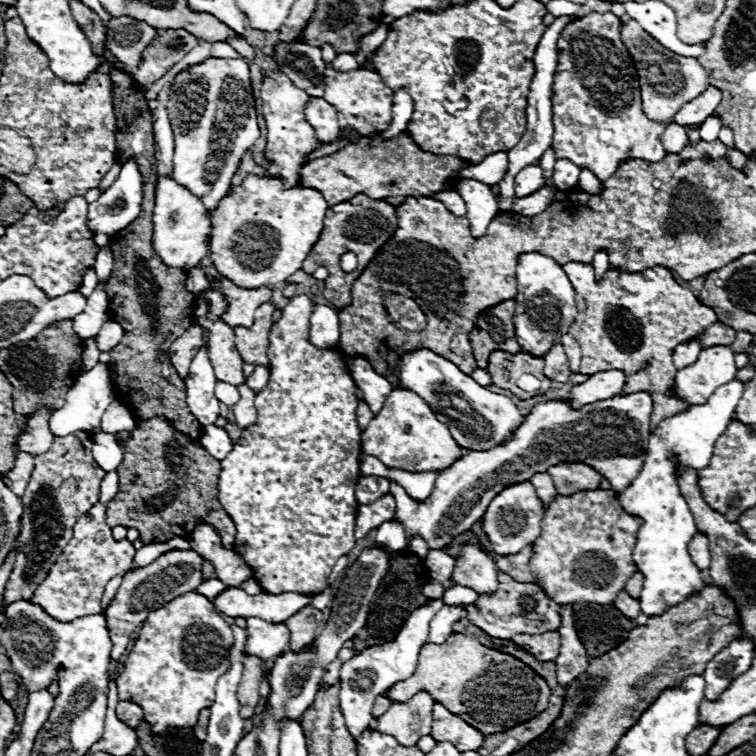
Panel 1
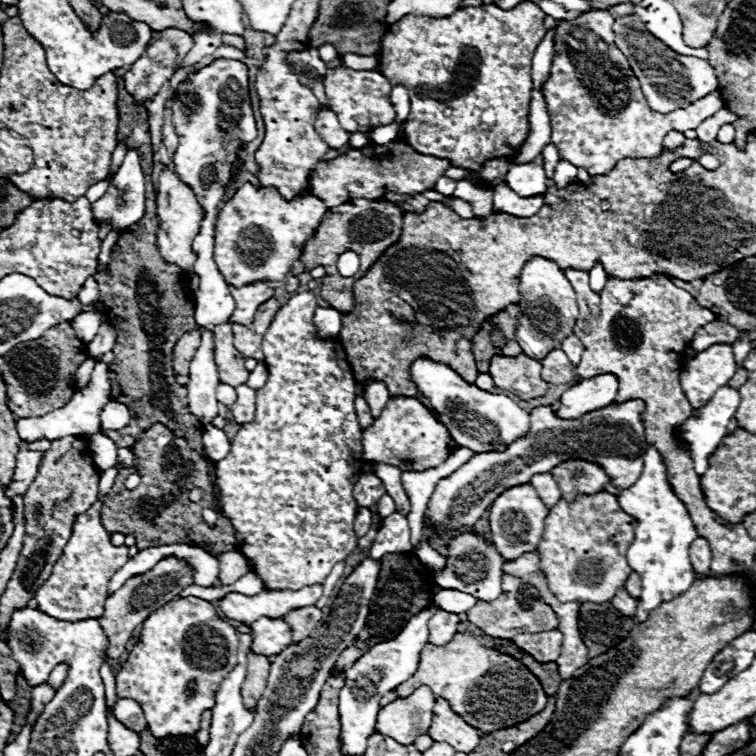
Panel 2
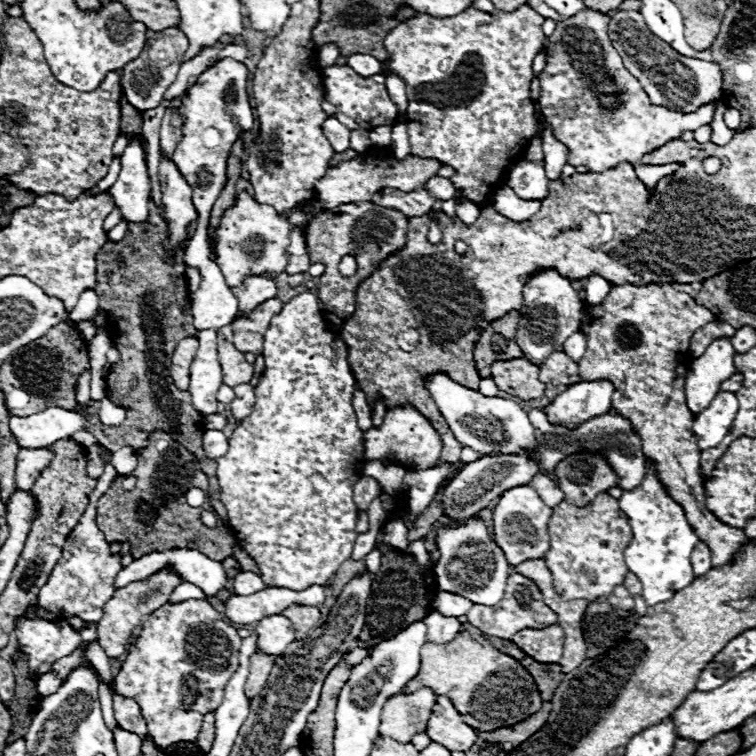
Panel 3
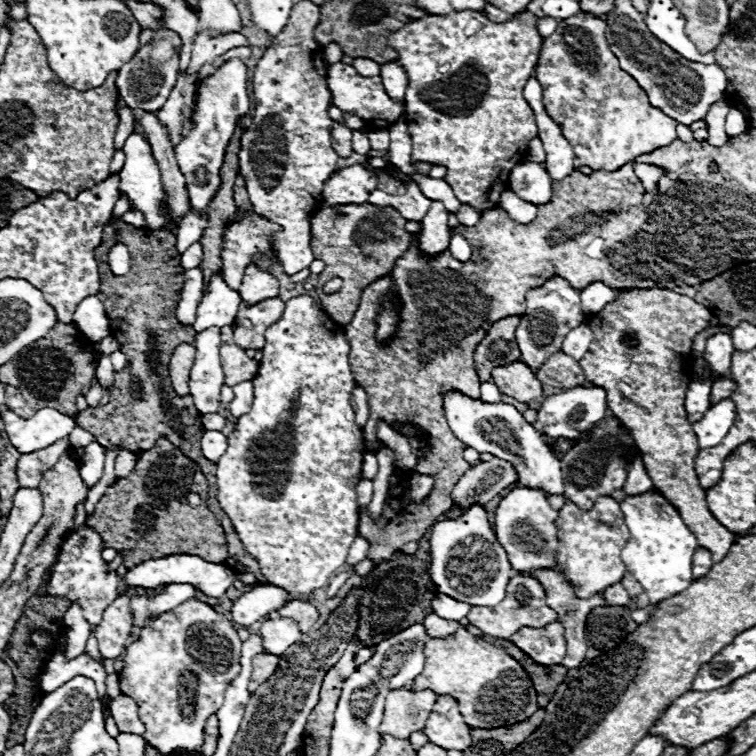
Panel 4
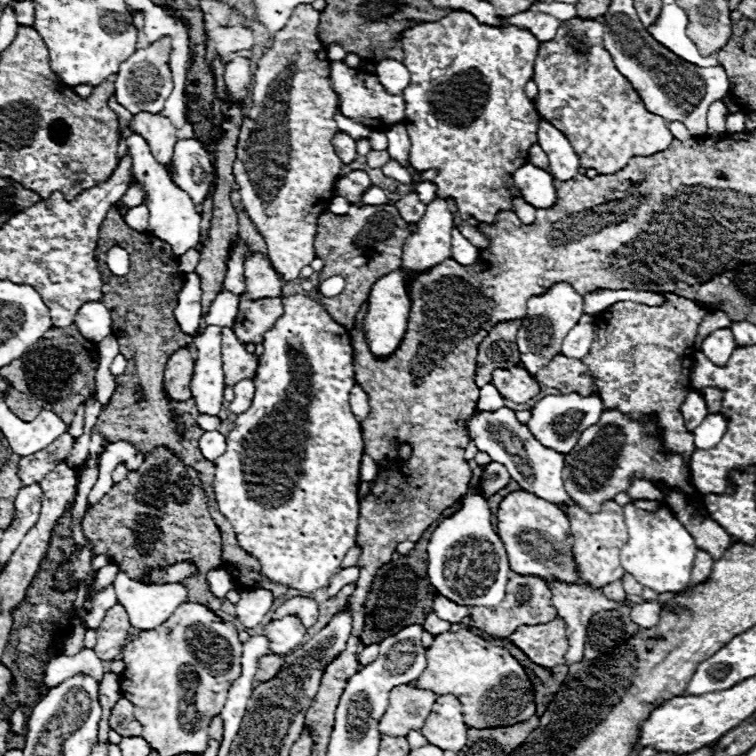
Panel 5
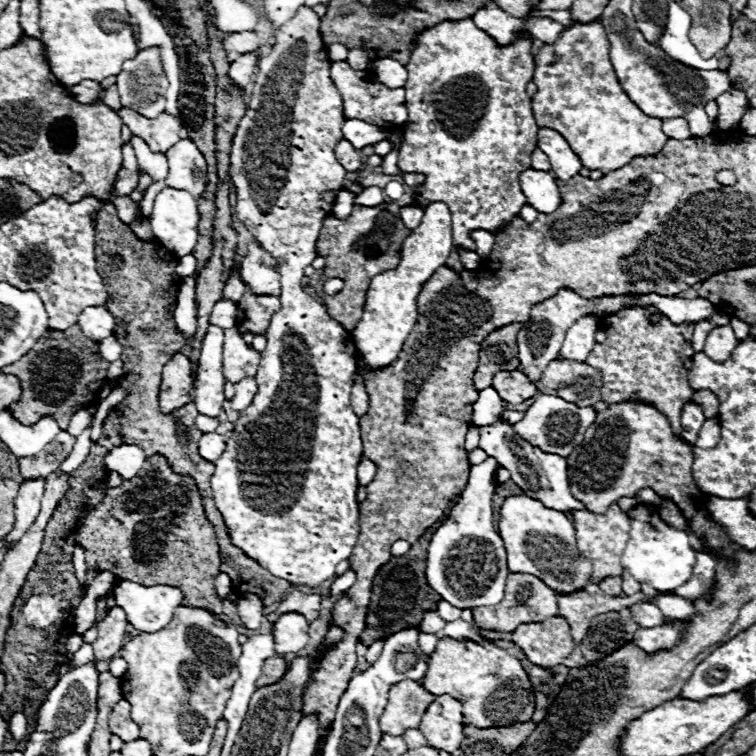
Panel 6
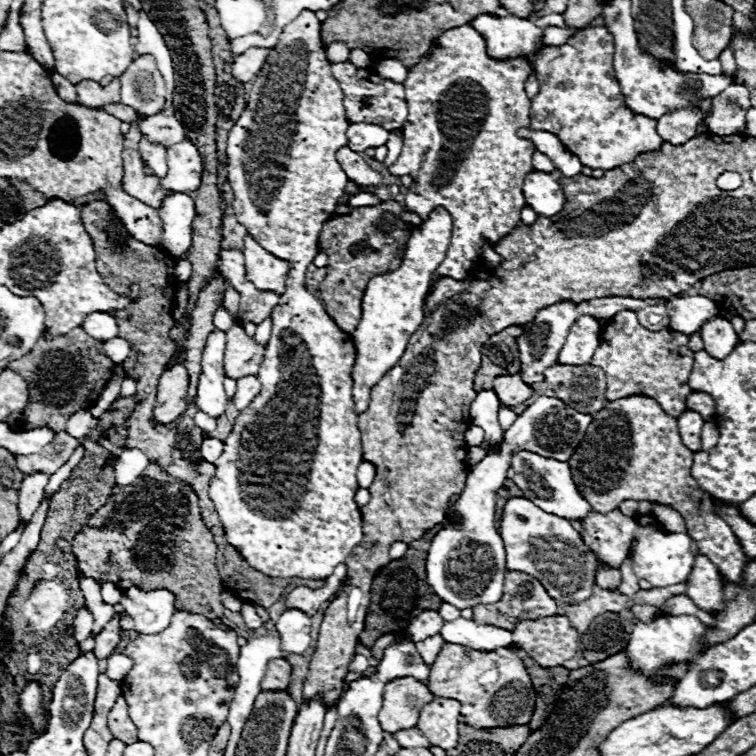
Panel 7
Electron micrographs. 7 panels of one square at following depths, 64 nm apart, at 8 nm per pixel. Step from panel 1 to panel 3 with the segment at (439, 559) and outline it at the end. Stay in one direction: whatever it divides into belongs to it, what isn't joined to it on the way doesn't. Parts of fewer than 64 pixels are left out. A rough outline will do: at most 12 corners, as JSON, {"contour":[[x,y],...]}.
{"contour":[[422,540],[410,542],[408,552],[430,564],[430,552]]}

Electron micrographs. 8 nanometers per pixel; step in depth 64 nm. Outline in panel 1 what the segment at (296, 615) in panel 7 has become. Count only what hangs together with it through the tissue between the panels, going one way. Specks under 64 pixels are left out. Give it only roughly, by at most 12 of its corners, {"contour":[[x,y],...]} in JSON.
{"contour":[[246,618],[246,656],[270,660],[288,650],[286,624]]}

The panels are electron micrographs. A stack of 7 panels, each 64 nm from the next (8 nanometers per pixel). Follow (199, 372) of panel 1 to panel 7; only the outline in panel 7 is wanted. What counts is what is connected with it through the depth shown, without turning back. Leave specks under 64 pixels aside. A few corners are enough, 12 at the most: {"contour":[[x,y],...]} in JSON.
{"contour":[[214,328],[202,352],[194,404],[214,418],[224,414],[224,332]]}

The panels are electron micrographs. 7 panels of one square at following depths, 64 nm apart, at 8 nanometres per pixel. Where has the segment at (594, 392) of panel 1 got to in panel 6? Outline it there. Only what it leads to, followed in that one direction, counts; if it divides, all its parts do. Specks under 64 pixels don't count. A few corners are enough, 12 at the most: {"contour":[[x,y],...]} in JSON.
{"contour":[[536,396],[516,422],[530,444],[570,456],[596,420],[560,396]]}

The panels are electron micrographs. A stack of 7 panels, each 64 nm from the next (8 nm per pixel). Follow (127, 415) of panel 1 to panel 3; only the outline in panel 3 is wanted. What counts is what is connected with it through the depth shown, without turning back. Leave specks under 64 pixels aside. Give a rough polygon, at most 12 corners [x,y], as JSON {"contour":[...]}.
{"contour":[[107,397],[100,401],[98,418],[106,426],[120,426],[126,410]]}

